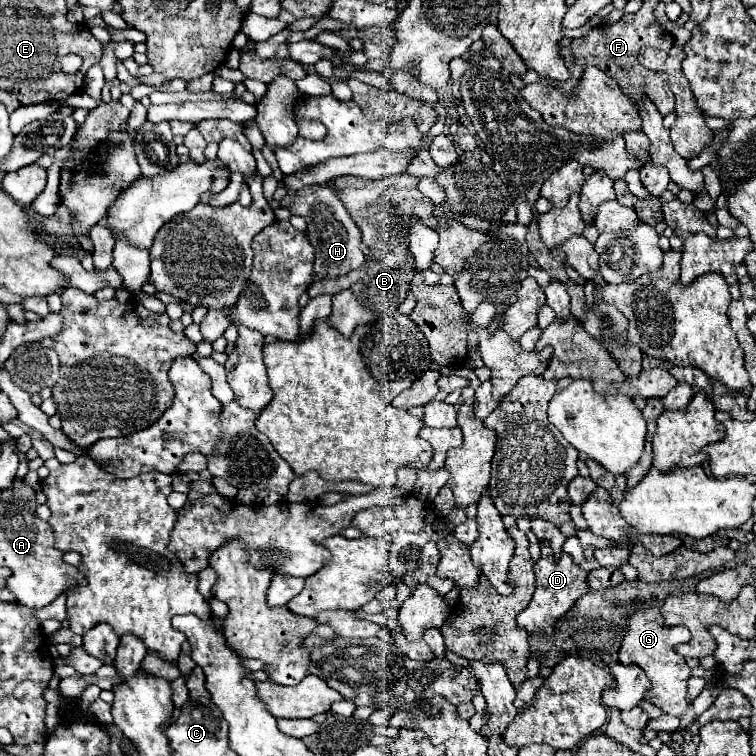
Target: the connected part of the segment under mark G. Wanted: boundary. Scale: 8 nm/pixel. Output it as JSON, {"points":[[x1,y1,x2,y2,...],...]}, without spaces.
{"points":[[643,608,629,612,625,616,625,632,623,632,623,642,619,648,619,660,623,664,635,662,641,666,651,682,651,688,647,690,647,700,651,700,655,706,659,706,663,712,671,716,681,716,687,708,687,680,691,676,689,666,685,664,685,658,679,656,673,646,683,644,691,638,689,630,685,626,665,626,663,616,659,608]]}

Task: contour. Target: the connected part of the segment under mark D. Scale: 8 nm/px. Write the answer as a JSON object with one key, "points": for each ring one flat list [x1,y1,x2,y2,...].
{"points":[[541,544,541,560,535,564,535,576,537,576,537,588,535,594,529,602,529,606,517,616,519,626,523,626,527,632,537,632,537,630,545,630,549,632,553,628,553,624,557,622,557,618,561,618,579,596,583,596,589,588,587,588,587,570,581,570,573,556,569,554,561,554,559,560,555,560,555,556,551,556,551,548,547,548,547,544]]}

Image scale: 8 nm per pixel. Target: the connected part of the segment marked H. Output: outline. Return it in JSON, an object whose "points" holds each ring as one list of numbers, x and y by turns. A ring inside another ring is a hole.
{"points":[[311,186,296,193,288,208,292,215,299,214,307,220,307,236,315,248,315,274,319,276,343,276,365,262,361,252,361,230,347,216,347,208,341,204,335,190,329,186]]}

